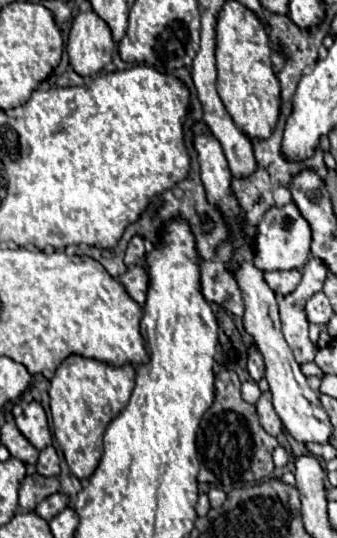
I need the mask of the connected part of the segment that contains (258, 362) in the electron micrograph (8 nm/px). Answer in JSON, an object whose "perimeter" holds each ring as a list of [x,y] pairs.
{"perimeter":[[[249,346],[247,370],[249,370],[249,374],[251,374],[251,378],[253,378],[255,382],[259,382],[259,380],[263,378],[263,372],[265,372],[265,368],[263,368],[263,356],[259,356],[257,346]]]}

